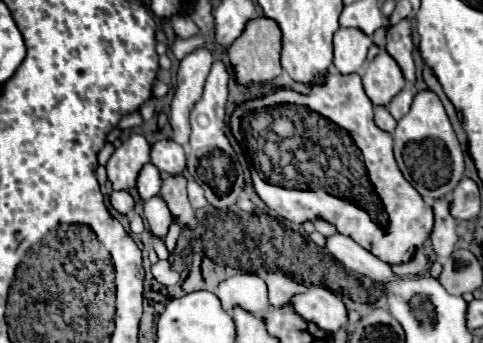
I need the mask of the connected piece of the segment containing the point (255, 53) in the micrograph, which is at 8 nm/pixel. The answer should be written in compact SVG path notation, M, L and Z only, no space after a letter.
M257 17L251 19L243 33L233 41L233 45L229 47L229 59L231 65L237 71L237 81L239 83L257 83L257 81L271 81L275 77L279 77L281 73L281 63L279 63L279 53L281 53L281 29L277 27L277 23L269 17Z

